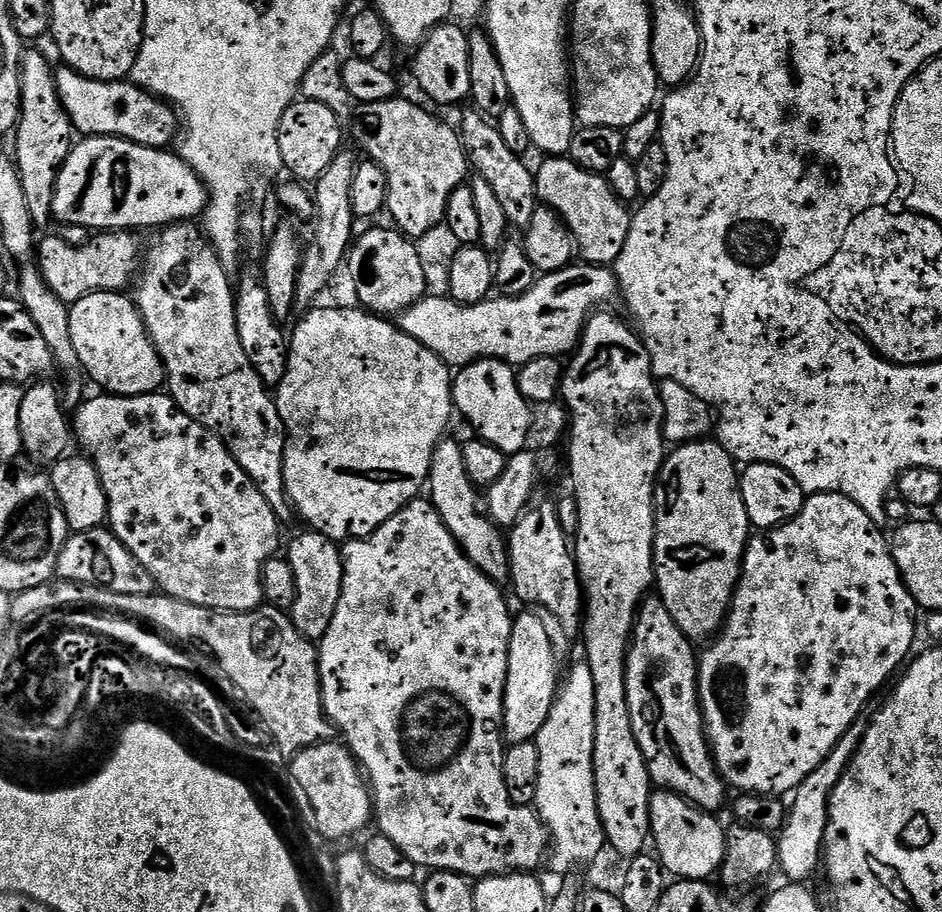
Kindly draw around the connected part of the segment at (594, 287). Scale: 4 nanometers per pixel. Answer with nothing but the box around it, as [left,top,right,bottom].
[398,262,618,370]

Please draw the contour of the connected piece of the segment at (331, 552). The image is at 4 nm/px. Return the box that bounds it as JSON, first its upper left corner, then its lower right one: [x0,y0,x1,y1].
[286,530,344,642]

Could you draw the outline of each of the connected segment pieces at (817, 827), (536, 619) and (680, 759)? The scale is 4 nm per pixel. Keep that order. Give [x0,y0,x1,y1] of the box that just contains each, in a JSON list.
[[776,722,868,882],[502,610,562,745],[626,598,730,813]]

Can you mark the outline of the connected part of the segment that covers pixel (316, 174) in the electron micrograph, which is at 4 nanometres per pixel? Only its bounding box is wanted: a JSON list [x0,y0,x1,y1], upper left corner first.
[278,98,342,181]

